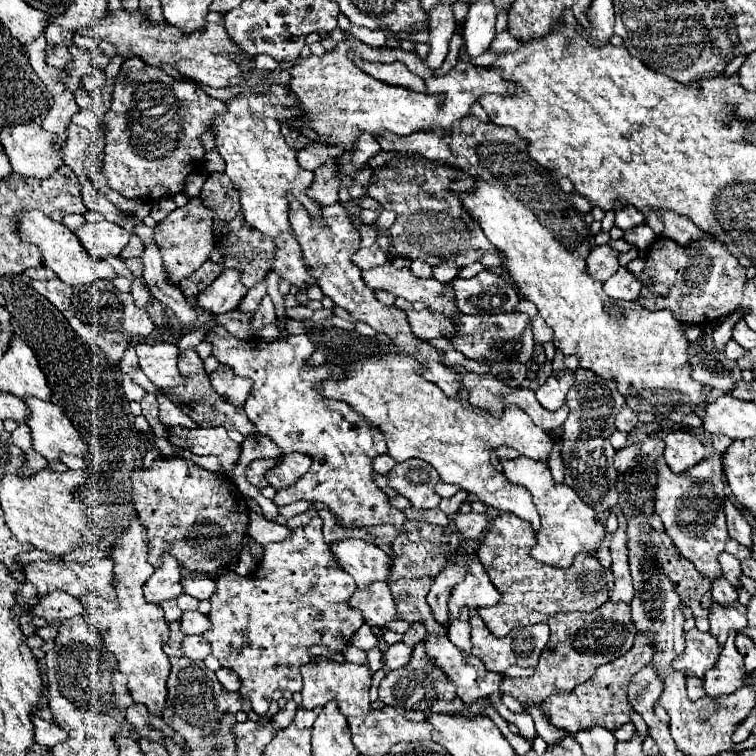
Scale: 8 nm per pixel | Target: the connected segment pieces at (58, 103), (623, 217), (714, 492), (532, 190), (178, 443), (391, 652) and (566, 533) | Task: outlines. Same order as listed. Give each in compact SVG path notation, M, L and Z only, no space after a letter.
M64 91L60 97L54 99L54 105L50 113L46 115L42 127L56 135L58 143L66 143L66 129L70 125L70 117L78 111L78 105L74 101L74 95L70 91Z
M626 205L626 207L616 209L616 227L622 229L624 233L630 231L632 227L640 225L640 223L644 223L644 215L636 207Z
M724 453L712 455L710 459L702 459L694 469L688 469L686 473L672 473L664 459L656 461L658 469L658 485L656 485L656 497L654 507L660 515L666 533L672 537L674 545L680 549L680 553L694 561L698 571L706 577L720 575L720 563L718 555L722 551L734 555L736 559L748 559L750 553L744 545L730 539L726 531L724 521L724 497L726 497L726 481L722 471L722 457Z
M466 115L450 129L428 129L422 133L410 133L406 137L398 137L396 133L382 133L382 137L376 137L376 141L380 143L382 151L418 153L430 161L442 161L448 167L460 169L476 181L474 191L462 197L462 205L470 217L478 221L490 243L498 249L502 265L518 285L520 295L532 301L544 317L546 325L552 327L556 349L560 349L564 355L576 355L580 359L580 367L590 369L600 377L616 379L620 393L626 397L626 403L636 411L658 413L656 421L662 421L664 411L694 413L702 393L702 383L690 377L688 341L680 323L666 309L648 311L640 307L638 301L618 301L606 297L602 283L594 281L586 273L590 231L582 219L582 213L574 207L572 197L560 189L558 181L546 175L546 169L542 169L542 165L538 165L538 161L526 153L526 141L522 141L514 129L498 127L492 121L484 123L474 115Z
M174 427L168 441L174 447L188 449L194 455L214 455L222 463L222 473L232 475L232 469L240 455L240 445L228 437L228 431L222 427L212 429L188 429L188 427Z
M396 643L396 645L390 645L384 653L384 663L386 663L386 669L400 669L400 667L406 667L408 661L410 661L410 655L412 655L412 649L404 643Z
M504 457L500 463L504 467L506 479L510 479L514 485L522 485L532 493L534 505L540 513L542 527L536 531L536 543L530 551L536 561L548 563L552 567L570 567L576 553L596 553L606 533L606 513L596 513L592 507L584 505L570 487L556 483L552 479L548 461L534 461L530 457Z

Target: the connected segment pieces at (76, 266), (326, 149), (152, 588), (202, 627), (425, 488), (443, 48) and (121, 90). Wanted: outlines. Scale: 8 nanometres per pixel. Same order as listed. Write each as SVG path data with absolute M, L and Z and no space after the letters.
M38 209L20 213L18 229L20 229L20 237L24 241L30 241L32 245L36 245L40 249L44 265L50 267L56 273L56 277L62 279L66 285L86 285L94 279L114 279L116 277L114 269L106 261L98 261L98 259L90 257L90 253L86 253L86 249L80 245L80 241L74 237L74 233L68 227L52 221L48 215L44 215Z
M310 141L304 149L300 149L296 153L298 157L298 163L308 169L308 171L316 171L320 165L326 163L326 159L332 159L332 157L338 157L342 153L340 147L334 147L334 145L326 145L326 143L320 143L320 141Z
M162 557L162 565L154 569L152 577L144 583L144 597L150 603L160 603L182 593L180 585L180 565L174 557Z
M186 611L180 619L180 629L186 635L202 635L212 627L210 619L198 611Z
M408 459L396 463L388 473L388 485L402 497L406 497L416 509L434 509L440 497L434 493L438 473L422 459Z
M438 1L430 11L430 55L426 59L430 69L438 69L444 63L448 55L448 43L456 27L458 23L454 19L452 5Z
M134 57L134 59L126 59L116 75L114 101L103 123L87 124L87 128L84 129L88 129L94 135L94 141L98 139L96 133L104 133L102 143L105 147L106 139L108 187L128 199L156 201L162 197L174 197L176 193L184 191L186 177L192 171L198 171L204 163L204 147L200 143L200 135L208 131L208 125L214 119L214 115L224 111L226 111L226 105L218 99L208 97L194 81L178 81L166 75L162 69L150 67L142 59Z

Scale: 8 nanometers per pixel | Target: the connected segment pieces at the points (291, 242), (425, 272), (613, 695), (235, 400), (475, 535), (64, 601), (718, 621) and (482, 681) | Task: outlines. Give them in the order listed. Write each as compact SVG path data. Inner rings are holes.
M278 237L272 271L276 271L282 279L286 279L292 285L316 283L316 279L304 265L302 249L294 237Z
M416 259L416 261L412 261L412 273L416 275L416 277L422 277L424 279L432 278L432 267L426 264L426 261L420 261L420 259Z
M638 633L632 649L618 657L612 663L600 665L586 683L578 685L570 693L554 693L542 701L540 709L544 717L550 719L550 725L558 729L566 729L568 733L578 733L580 729L590 729L590 727L606 727L610 731L616 731L620 725L630 721L630 703L628 703L628 683L634 673L640 671L640 667L648 665L652 661L652 651L654 647L650 645L650 639L654 639L654 633Z
M220 365L212 375L210 375L212 387L232 405L242 407L250 389L252 389L252 381L246 377L238 377L234 375L234 371L230 371L230 367Z
M456 513L454 515L454 525L458 529L458 533L462 535L462 539L480 539L484 529L488 527L486 521L486 513Z
M64 591L46 593L46 595L38 597L36 605L26 605L26 607L28 607L28 611L32 615L38 615L38 617L46 619L48 623L62 621L62 619L68 619L68 617L84 613L82 603L76 597L72 597L72 595L64 593Z
M738 601L734 605L718 605L712 603L710 607L710 633L720 641L726 641L726 633L734 629L740 633L746 627L746 607Z
M426 635L424 637L424 647L426 647L426 655L430 657L430 661L442 669L442 673L446 673L446 677L450 677L450 681L454 683L456 687L456 693L458 697L472 705L480 699L488 699L492 695L500 695L500 679L502 675L500 673L492 673L492 671L486 671L486 667L482 665L482 661L478 661L478 657L462 651L460 647L456 647L454 643L450 643L448 637L434 637L434 635Z

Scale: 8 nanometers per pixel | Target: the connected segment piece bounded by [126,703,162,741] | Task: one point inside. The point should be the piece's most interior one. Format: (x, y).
(137, 714)

